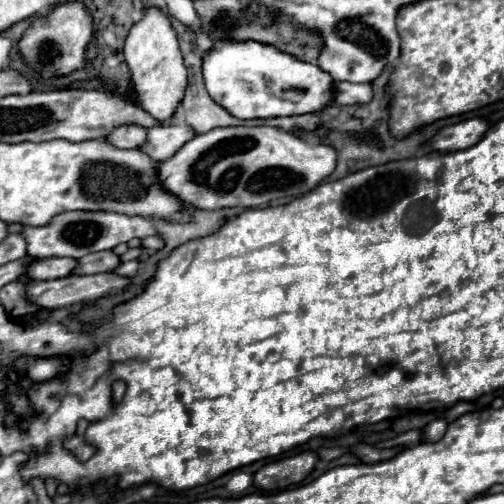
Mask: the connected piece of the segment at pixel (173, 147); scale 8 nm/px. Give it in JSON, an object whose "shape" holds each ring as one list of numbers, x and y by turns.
{"shape":[[157,126,157,128,147,128,147,140,141,146,141,152,145,152,153,160,167,160,171,158,185,142,193,138,191,128,183,126]]}

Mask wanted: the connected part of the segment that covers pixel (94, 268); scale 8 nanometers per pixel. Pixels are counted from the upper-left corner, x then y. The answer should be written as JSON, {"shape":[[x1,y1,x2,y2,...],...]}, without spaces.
{"shape":[[111,250,93,252,93,254,77,260,77,268,73,268,73,274,79,274,79,276,101,274,101,272,111,272,117,266,119,266,119,256,115,256]]}

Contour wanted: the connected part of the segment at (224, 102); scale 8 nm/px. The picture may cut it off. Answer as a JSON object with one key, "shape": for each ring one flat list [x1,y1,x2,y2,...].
{"shape":[[223,40,219,48,211,48,203,56,203,80,209,96,217,100,231,116,237,118,275,118,275,116,293,116,293,114,307,114,321,110,333,98,331,86,335,84,333,78,323,72,317,64,309,64,289,56,287,52,277,50,271,44,261,42,237,42,237,40]]}

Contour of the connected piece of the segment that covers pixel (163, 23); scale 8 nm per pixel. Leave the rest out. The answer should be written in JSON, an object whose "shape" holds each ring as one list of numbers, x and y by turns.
{"shape":[[157,8,145,10,141,22,137,22,131,28,129,36,127,36,127,42,125,42,125,62,127,62,129,72,131,72,131,82,133,82,133,88,135,88,135,94,137,94,137,102,157,122,161,122,161,124,167,122,175,114,175,110,179,108,181,96,185,96,185,84,187,84,187,70,183,66,183,58,181,58,181,52,179,52,177,36,175,36,175,30,171,28,169,16,161,14]]}

